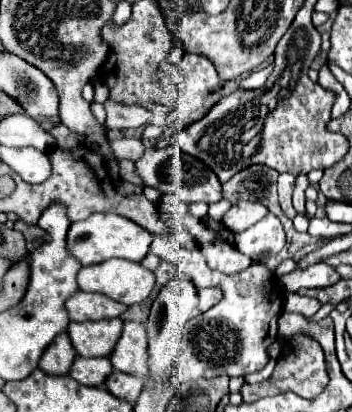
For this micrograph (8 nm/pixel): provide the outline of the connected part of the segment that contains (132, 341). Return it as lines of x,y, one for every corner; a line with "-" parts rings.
125,322
121,338
111,352
109,360
121,372
133,376
147,376
149,356
147,356
147,332
139,322

